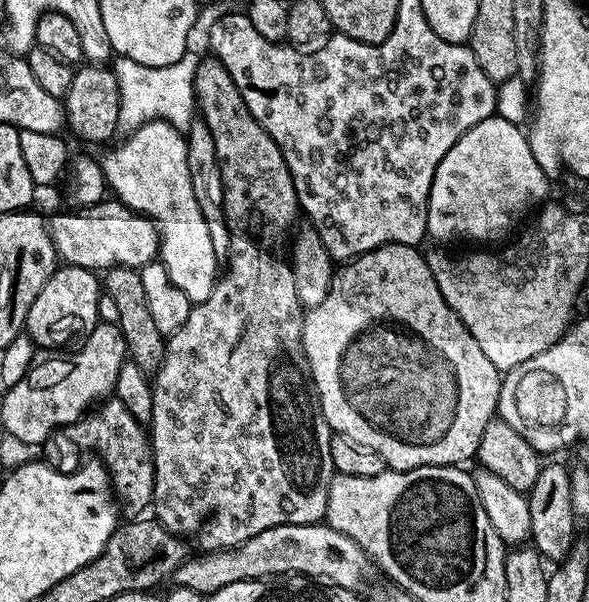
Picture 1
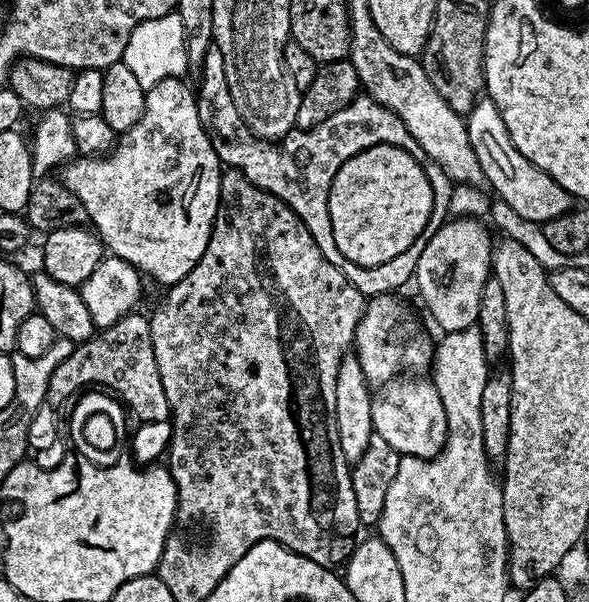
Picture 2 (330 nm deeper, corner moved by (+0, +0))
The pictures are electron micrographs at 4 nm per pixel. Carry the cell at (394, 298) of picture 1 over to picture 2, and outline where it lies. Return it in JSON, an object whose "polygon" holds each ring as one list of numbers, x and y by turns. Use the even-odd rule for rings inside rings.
{"polygon":[[396,294,371,297,356,328,354,355,360,359,364,376,372,386,384,384,404,373,424,374,432,367,434,340,416,321,411,306,403,304,398,297]]}

